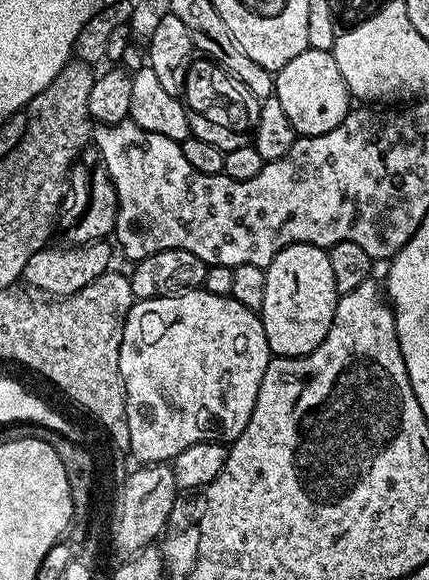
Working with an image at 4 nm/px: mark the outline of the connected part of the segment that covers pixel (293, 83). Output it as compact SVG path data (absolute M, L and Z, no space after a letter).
M314 47L299 53L299 57L287 61L287 65L276 72L275 98L283 105L283 113L287 113L294 132L301 137L331 133L351 110L349 86L343 81L343 73L339 73L339 65L335 65L333 52Z

